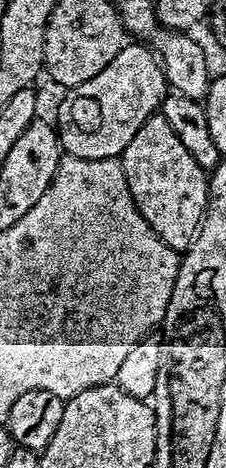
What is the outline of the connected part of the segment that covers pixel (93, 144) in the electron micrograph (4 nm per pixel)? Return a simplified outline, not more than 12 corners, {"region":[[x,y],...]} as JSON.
{"region":[[128,42],[59,103],[73,159],[122,156],[168,91]]}

